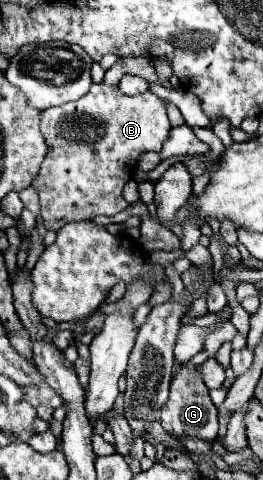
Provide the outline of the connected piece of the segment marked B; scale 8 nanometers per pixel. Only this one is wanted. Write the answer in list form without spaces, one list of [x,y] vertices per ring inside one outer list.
[[[94,83],[90,91],[78,101],[70,101],[52,109],[42,111],[42,135],[48,141],[48,155],[40,167],[40,173],[32,185],[40,193],[40,213],[46,229],[60,231],[66,223],[94,219],[98,215],[116,215],[124,211],[130,203],[122,197],[122,189],[128,183],[136,161],[142,153],[160,152],[164,139],[168,137],[172,125],[166,115],[164,101],[152,91],[140,93],[136,97],[126,97],[118,85]]]

